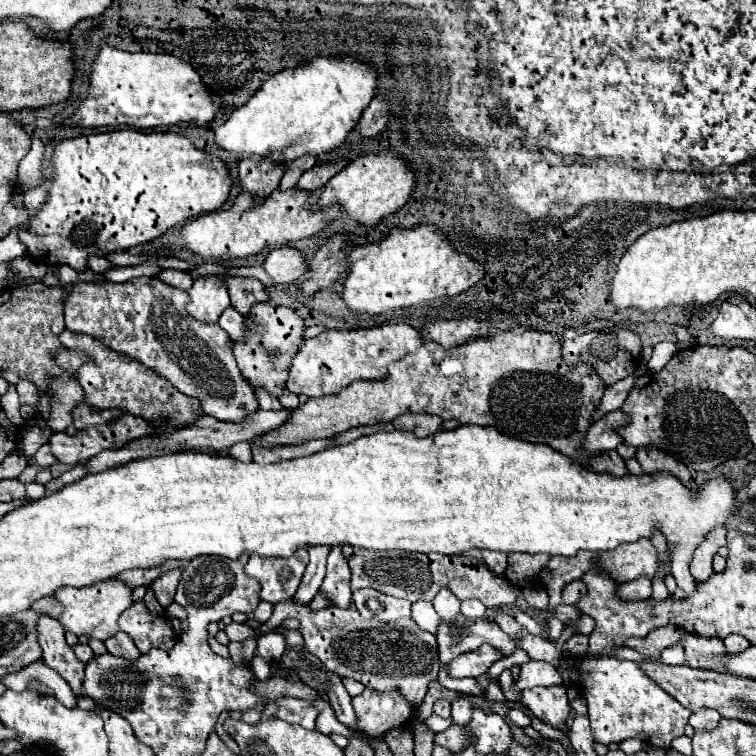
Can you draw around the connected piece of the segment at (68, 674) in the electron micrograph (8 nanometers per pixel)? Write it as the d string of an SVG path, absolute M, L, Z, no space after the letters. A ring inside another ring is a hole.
M41 613L37 619L37 641L43 649L43 661L71 685L75 695L83 695L81 681L85 665L65 643L65 629L61 627L61 623L47 613Z

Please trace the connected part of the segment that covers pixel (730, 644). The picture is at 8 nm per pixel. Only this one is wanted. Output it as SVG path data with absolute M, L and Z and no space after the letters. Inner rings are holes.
M727 635L723 639L723 643L725 643L729 653L739 653L739 651L745 651L749 647L749 641L745 637L741 637L741 635Z

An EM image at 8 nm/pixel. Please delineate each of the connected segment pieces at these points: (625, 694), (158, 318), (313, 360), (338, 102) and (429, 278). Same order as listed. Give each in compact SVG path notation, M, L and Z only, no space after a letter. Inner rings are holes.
M585 657L585 659L573 659L573 667L579 673L581 679L581 689L587 697L587 709L589 709L589 721L591 721L591 731L595 741L599 743L621 743L629 737L639 737L641 741L655 745L655 747L663 747L669 749L669 743L683 735L683 727L687 725L687 719L691 715L689 709L681 707L671 695L667 695L651 677L645 675L645 671L641 671L641 667L633 661L619 661L615 657Z
M139 277L129 279L125 283L103 283L103 285L75 285L71 289L69 299L65 301L65 325L73 333L85 333L101 341L103 345L111 347L113 351L125 353L143 365L155 369L163 375L175 389L185 395L197 397L201 401L201 409L205 415L211 415L219 421L237 423L243 421L249 413L259 409L259 403L253 395L249 381L245 381L241 369L237 369L237 361L231 349L231 337L219 327L195 321L187 311L185 305L189 295L183 289L171 287L155 277Z
M387 323L381 327L357 329L357 331L323 331L321 335L305 341L305 345L295 355L291 371L289 371L287 387L289 387L289 391L293 391L297 395L305 393L307 397L321 397L327 393L337 393L337 389L343 389L349 383L359 381L359 379L381 379L387 375L387 367L391 363L403 359L405 355L415 351L421 343L423 343L423 339L419 337L419 331L405 323Z
M315 57L307 65L279 71L269 77L243 107L235 109L221 127L215 129L215 145L237 155L237 159L259 155L269 157L275 163L289 163L303 155L321 155L323 151L331 151L345 141L357 125L363 109L371 103L377 85L375 79L377 75L353 57Z
M431 225L393 229L391 235L377 245L355 247L347 255L347 263L341 299L351 311L367 315L409 309L437 297L455 297L483 277L483 265L455 251L443 233Z

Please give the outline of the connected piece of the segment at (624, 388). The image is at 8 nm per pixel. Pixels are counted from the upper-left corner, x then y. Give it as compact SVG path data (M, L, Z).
M633 373L631 377L619 381L619 383L613 383L611 387L605 389L605 393L603 393L603 397L601 397L601 403L597 405L597 411L593 413L593 423L595 423L597 419L601 419L605 413L609 413L609 411L613 411L613 409L619 409L619 407L623 405L623 401L625 401L629 389L633 387L633 381L637 378L638 376Z

